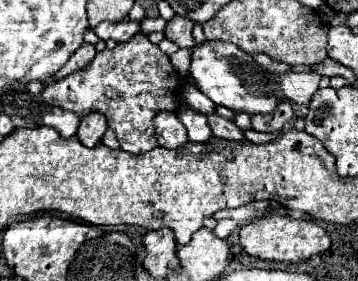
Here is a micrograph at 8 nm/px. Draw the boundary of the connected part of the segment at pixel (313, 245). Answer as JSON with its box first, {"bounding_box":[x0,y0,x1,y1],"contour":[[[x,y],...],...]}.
{"bounding_box":[238,209,330,263],"contour":[[[270,209],[270,215],[262,219],[254,219],[244,225],[238,233],[240,247],[246,255],[262,261],[280,261],[280,263],[298,263],[302,259],[310,259],[316,253],[324,253],[330,247],[330,237],[324,227],[310,219],[294,219],[284,215],[280,209]]]}

